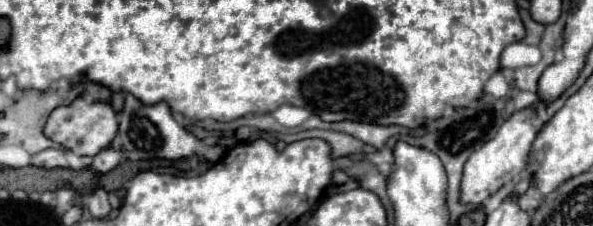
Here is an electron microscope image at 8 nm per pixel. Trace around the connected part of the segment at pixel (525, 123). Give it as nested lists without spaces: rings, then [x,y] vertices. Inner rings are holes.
[[[527,107],[521,111],[515,111],[497,131],[497,135],[487,141],[479,151],[471,153],[463,167],[461,177],[461,203],[481,203],[483,199],[491,197],[497,189],[517,181],[523,173],[523,165],[527,165],[527,149],[531,149],[531,141],[541,131],[541,119],[539,119],[539,107]]]

